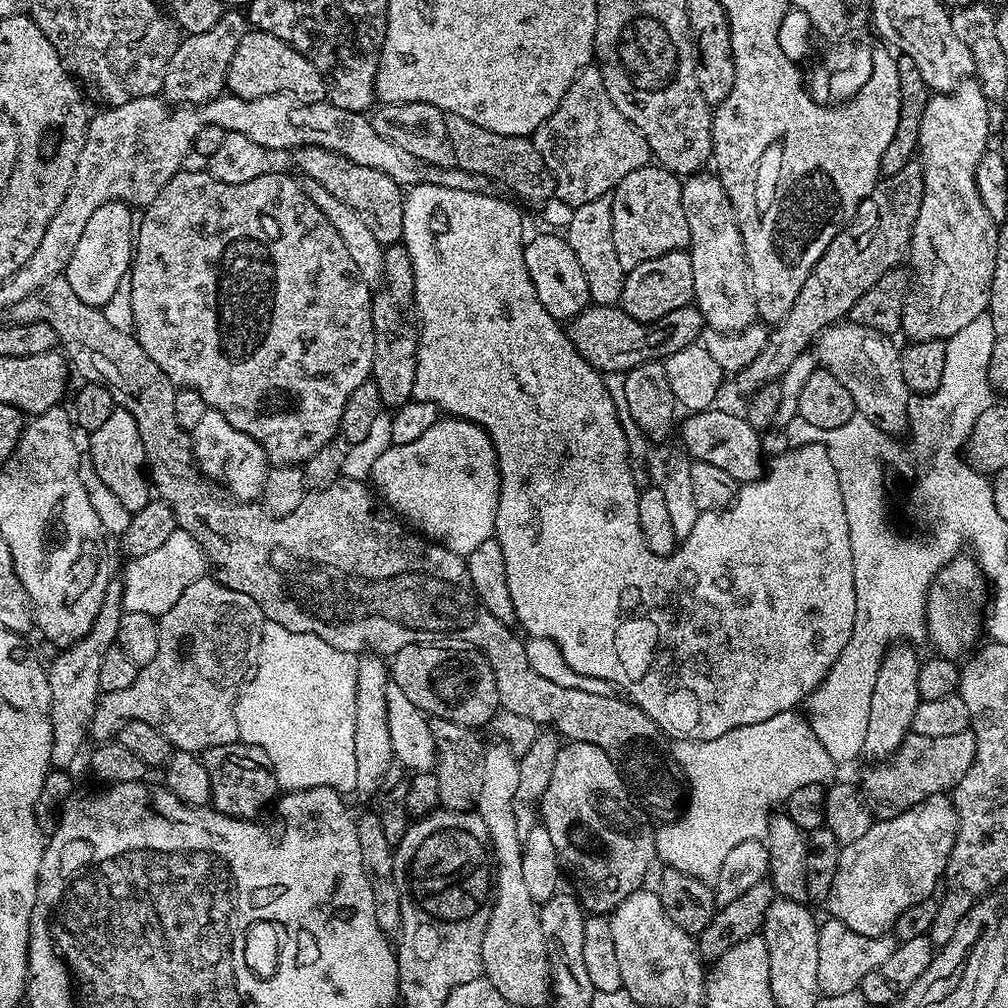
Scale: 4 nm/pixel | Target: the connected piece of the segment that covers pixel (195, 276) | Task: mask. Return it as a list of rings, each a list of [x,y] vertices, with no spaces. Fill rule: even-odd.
[[[207,170],[188,171],[174,174],[174,178],[162,186],[158,198],[143,209],[144,217],[141,220],[139,217],[130,269],[130,310],[134,310],[132,332],[142,350],[150,354],[158,370],[162,370],[162,374],[166,374],[177,389],[189,388],[202,394],[208,407],[218,410],[218,414],[222,414],[230,426],[242,430],[242,434],[250,434],[250,438],[262,446],[273,465],[303,465],[304,461],[318,454],[326,442],[337,436],[346,398],[350,398],[354,389],[371,377],[374,362],[373,289],[362,280],[341,235],[303,192],[299,179],[295,180],[284,172],[269,170],[251,182],[231,184],[218,182],[218,178],[211,176]]]

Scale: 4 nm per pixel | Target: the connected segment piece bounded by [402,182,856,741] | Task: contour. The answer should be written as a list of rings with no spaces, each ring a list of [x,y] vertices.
[[[423,182],[413,184],[407,189],[404,198],[404,238],[402,243],[410,254],[410,262],[414,262],[414,311],[419,320],[418,331],[420,333],[420,345],[416,355],[416,377],[414,378],[414,390],[412,399],[430,402],[434,407],[440,409],[441,413],[458,420],[469,420],[486,430],[486,434],[494,442],[496,451],[496,461],[500,467],[500,501],[498,502],[498,514],[496,515],[496,530],[494,538],[502,546],[502,558],[506,558],[506,583],[510,585],[510,598],[514,598],[515,623],[521,624],[525,628],[529,637],[552,639],[560,648],[560,653],[564,663],[578,674],[594,678],[598,682],[604,680],[608,684],[617,684],[620,688],[625,688],[627,699],[633,704],[637,704],[647,716],[660,728],[665,737],[673,741],[678,740],[709,740],[710,738],[722,738],[730,730],[738,730],[738,726],[750,726],[758,722],[766,722],[766,718],[774,718],[774,714],[791,712],[799,709],[805,703],[806,697],[826,678],[830,666],[846,650],[846,642],[850,642],[850,634],[854,630],[854,614],[856,613],[856,599],[854,598],[854,554],[850,550],[850,525],[846,522],[846,506],[842,506],[842,486],[838,486],[838,474],[834,470],[834,462],[830,458],[828,448],[825,444],[809,444],[801,447],[796,456],[796,460],[776,460],[765,471],[761,479],[750,482],[749,484],[739,485],[736,499],[732,502],[732,507],[722,512],[701,512],[698,522],[694,522],[694,530],[690,530],[688,539],[683,541],[684,560],[677,558],[661,558],[646,546],[646,538],[642,538],[642,526],[638,526],[638,498],[640,493],[638,485],[630,474],[628,465],[628,439],[624,433],[625,425],[620,424],[620,416],[616,413],[616,404],[612,401],[612,396],[608,393],[608,388],[604,385],[605,377],[596,371],[582,354],[570,342],[565,325],[561,321],[554,319],[538,302],[538,293],[534,291],[534,282],[530,282],[530,274],[526,270],[524,261],[524,245],[526,243],[526,231],[524,232],[524,220],[520,217],[521,209],[515,203],[507,204],[504,200],[499,200],[496,196],[488,196],[484,192],[459,192],[450,190],[446,186],[437,184],[425,184]]]

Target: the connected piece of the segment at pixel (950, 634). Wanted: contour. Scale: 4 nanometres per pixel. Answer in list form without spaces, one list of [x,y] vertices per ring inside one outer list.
[[[956,554],[932,577],[926,602],[928,640],[935,651],[949,658],[964,658],[977,647],[986,620],[986,581],[971,555]]]

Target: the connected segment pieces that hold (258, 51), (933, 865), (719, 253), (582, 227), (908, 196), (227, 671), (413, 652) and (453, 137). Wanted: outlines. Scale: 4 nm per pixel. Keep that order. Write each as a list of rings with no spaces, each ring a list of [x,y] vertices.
[[[255,30],[245,31],[242,42],[238,42],[238,50],[234,50],[234,58],[230,58],[226,88],[231,95],[247,100],[284,92],[302,104],[325,103],[328,95],[322,74],[310,58],[298,54],[298,50],[282,42],[282,38]]]
[[[941,794],[894,818],[873,822],[858,842],[841,847],[834,886],[826,901],[831,919],[841,920],[863,936],[889,935],[905,910],[937,891],[950,850],[954,850],[959,821],[951,799]]]
[[[705,170],[697,172],[695,176],[689,176],[683,181],[684,189],[682,190],[682,210],[686,210],[686,222],[690,222],[690,242],[687,246],[687,254],[690,262],[694,266],[694,303],[700,310],[701,316],[704,317],[705,325],[713,332],[743,332],[751,324],[757,323],[756,303],[754,302],[754,294],[752,293],[752,283],[748,277],[748,263],[746,262],[746,254],[744,253],[744,243],[742,242],[742,234],[740,227],[736,221],[734,214],[734,206],[730,202],[730,198],[726,194],[726,190],[722,186],[719,176],[711,171]]]
[[[608,196],[594,198],[594,202],[586,202],[573,210],[573,218],[566,229],[566,239],[570,250],[578,257],[578,263],[582,265],[582,274],[586,274],[586,286],[590,290],[590,301],[592,304],[619,305],[620,295],[626,270],[622,262],[618,262],[618,253],[614,251],[614,218],[612,217],[612,202]]]
[[[916,158],[906,162],[898,174],[876,181],[874,190],[870,190],[868,197],[858,206],[852,221],[836,235],[830,246],[826,246],[826,254],[822,254],[814,270],[810,270],[810,278],[806,278],[798,298],[794,298],[790,314],[769,331],[766,346],[752,357],[750,366],[735,373],[734,380],[745,388],[745,393],[751,394],[764,384],[779,382],[786,370],[790,370],[794,358],[807,351],[820,333],[841,323],[854,302],[858,302],[858,298],[862,298],[862,294],[866,294],[886,270],[899,268],[905,263],[912,246],[914,222],[918,210],[922,210],[923,189],[922,166]]]
[[[201,578],[190,582],[190,586],[186,586],[186,590],[182,590],[182,598],[178,598],[178,602],[174,602],[174,606],[170,606],[170,610],[166,610],[166,614],[159,617],[158,623],[160,625],[158,654],[154,654],[154,658],[149,664],[143,665],[137,671],[134,682],[130,682],[130,686],[126,686],[126,690],[103,693],[100,699],[97,700],[96,709],[90,721],[91,739],[96,742],[113,739],[117,728],[133,720],[134,722],[146,722],[150,726],[154,726],[154,730],[158,730],[158,734],[162,734],[171,742],[173,749],[181,752],[203,754],[210,746],[226,746],[227,744],[237,743],[240,740],[240,735],[238,734],[238,722],[236,721],[236,699],[240,697],[240,689],[244,687],[250,673],[255,669],[256,659],[260,653],[260,643],[262,642],[262,630],[266,623],[258,602],[254,602],[254,598],[246,598],[246,594],[238,594],[238,590],[230,590],[226,586],[222,586],[215,578]]]
[[[411,644],[402,650],[391,653],[390,656],[390,680],[391,683],[398,686],[398,690],[402,690],[402,694],[406,694],[406,698],[410,698],[410,702],[414,702],[414,706],[418,706],[424,712],[425,716],[438,719],[449,719],[450,722],[464,724],[468,728],[475,730],[482,729],[485,726],[491,725],[493,716],[496,715],[498,709],[501,707],[500,699],[498,698],[498,690],[494,682],[494,670],[490,670],[490,666],[486,662],[486,658],[480,653],[474,651],[457,652],[455,648],[434,648],[430,644]]]
[[[449,112],[444,113],[444,121],[446,134],[450,134],[450,146],[454,146],[455,167],[463,169],[464,172],[472,172],[476,176],[483,176],[489,181],[497,180],[498,183],[505,184],[517,196],[515,199],[521,205],[542,206],[554,196],[556,187],[552,176],[548,173],[546,162],[542,162],[542,154],[538,154],[531,138],[494,134],[494,130],[474,126],[474,122]]]

